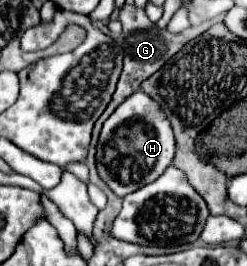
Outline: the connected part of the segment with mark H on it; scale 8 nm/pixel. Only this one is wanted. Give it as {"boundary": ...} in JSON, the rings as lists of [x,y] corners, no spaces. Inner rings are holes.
{"boundary":[[[143,90],[131,94],[103,124],[97,144],[99,176],[117,196],[127,196],[145,184],[155,182],[175,156],[175,138],[159,104]]]}

